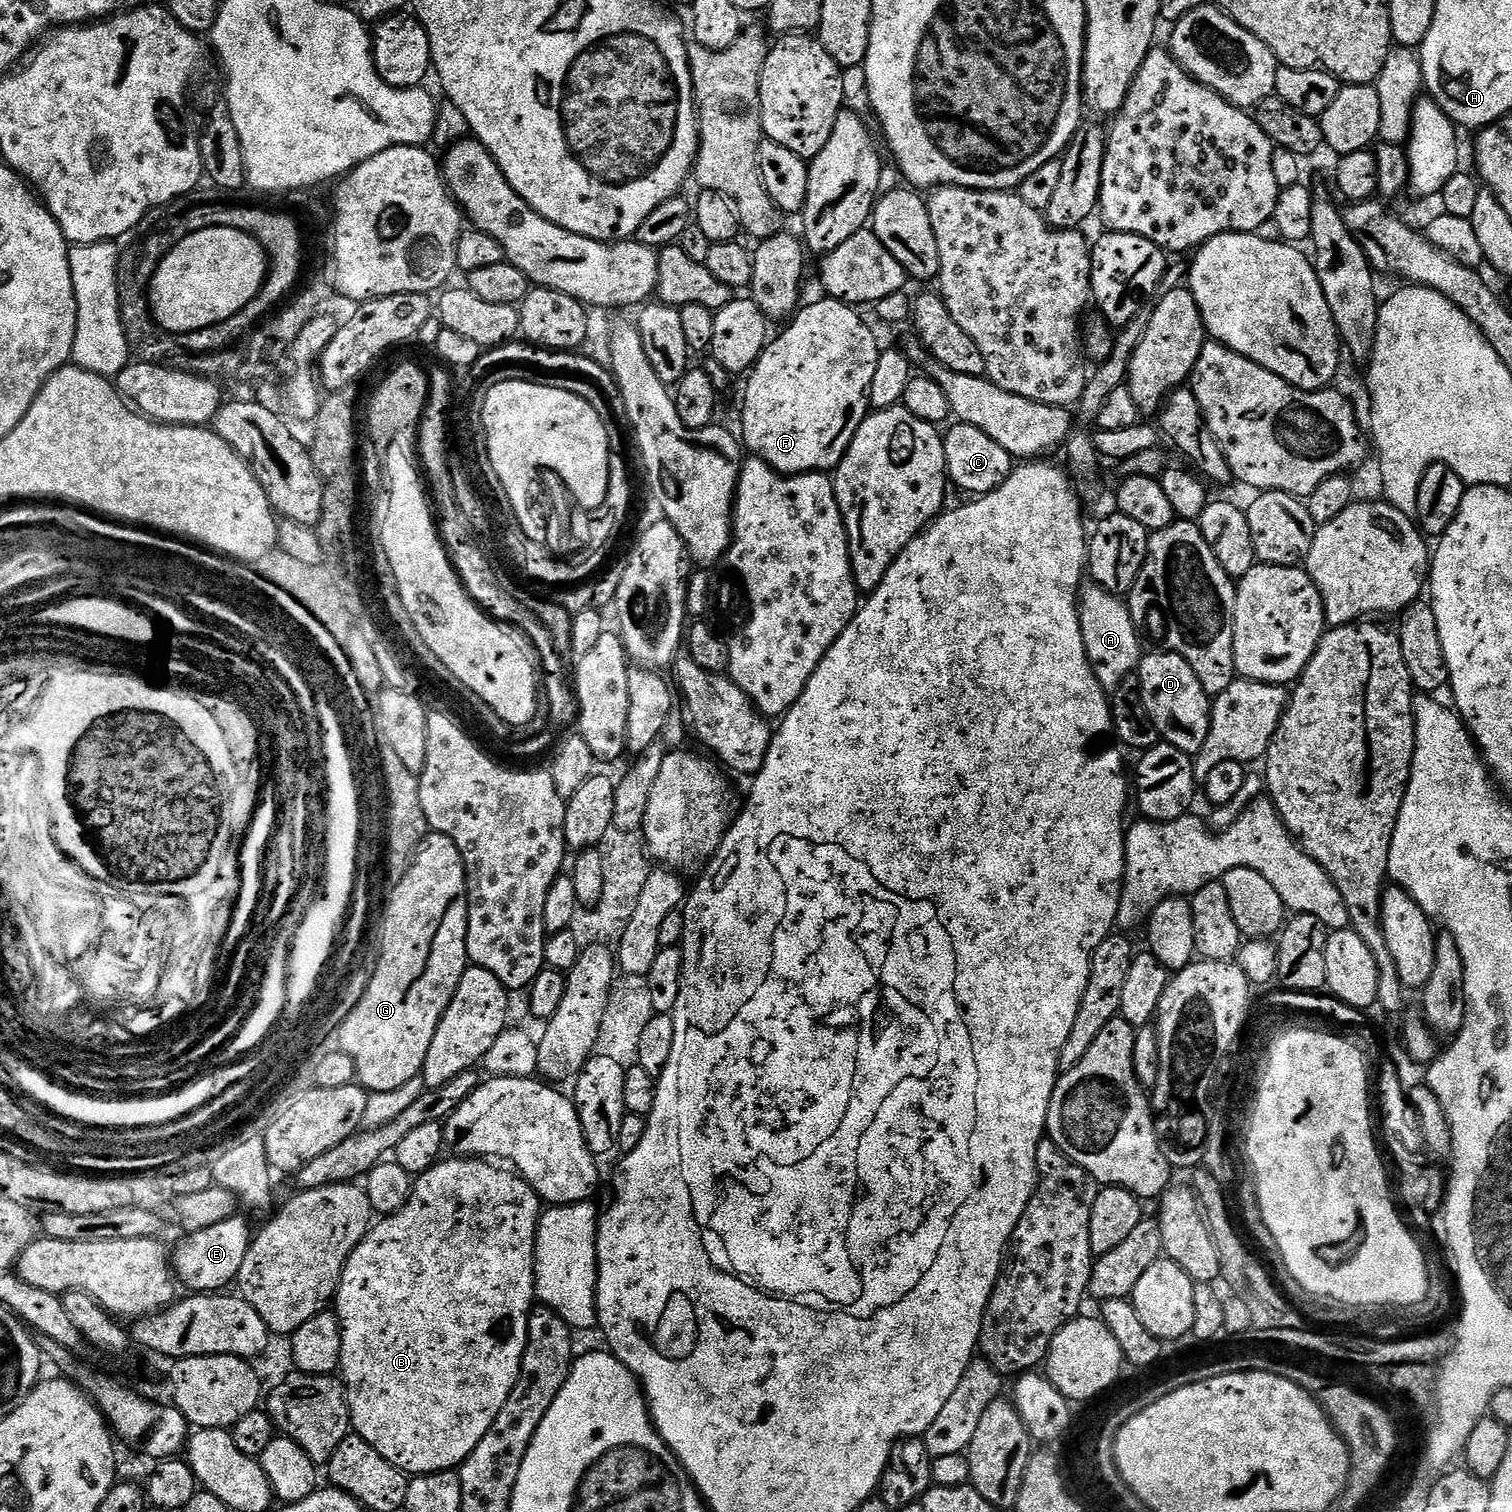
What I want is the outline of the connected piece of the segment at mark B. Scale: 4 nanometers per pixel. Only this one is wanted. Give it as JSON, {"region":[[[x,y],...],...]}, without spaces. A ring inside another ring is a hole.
{"region":[[[444,1158],[430,1170],[415,1177],[406,1206],[402,1206],[402,1210],[398,1210],[393,1216],[377,1219],[365,1234],[364,1241],[350,1254],[340,1275],[340,1284],[336,1288],[334,1311],[340,1320],[342,1350],[338,1372],[348,1397],[351,1431],[370,1442],[370,1446],[374,1446],[374,1450],[378,1450],[378,1454],[382,1454],[386,1462],[390,1462],[401,1472],[425,1476],[431,1472],[459,1469],[474,1450],[474,1446],[482,1442],[486,1430],[490,1430],[502,1406],[506,1406],[520,1376],[522,1358],[528,1345],[528,1318],[534,1311],[536,1294],[536,1227],[540,1225],[541,1215],[540,1197],[524,1181],[523,1176],[515,1171],[480,1158]]]}

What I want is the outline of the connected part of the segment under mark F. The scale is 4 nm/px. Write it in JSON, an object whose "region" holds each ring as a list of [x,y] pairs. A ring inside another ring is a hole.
{"region":[[[823,298],[824,300],[816,300],[813,304],[805,303],[803,307],[799,309],[791,317],[790,323],[787,325],[789,326],[788,329],[785,330],[784,333],[781,334],[780,337],[769,339],[768,345],[765,346],[763,354],[758,358],[758,362],[756,363],[755,368],[752,369],[750,375],[747,377],[748,385],[744,388],[744,409],[740,412],[740,428],[744,431],[744,440],[742,436],[742,444],[749,448],[751,455],[755,457],[757,460],[764,460],[765,463],[769,465],[769,467],[773,468],[776,472],[779,472],[781,476],[801,476],[803,472],[823,472],[825,474],[831,473],[833,470],[836,469],[837,466],[840,464],[840,459],[844,457],[846,454],[846,450],[850,446],[850,442],[854,438],[854,434],[858,430],[858,426],[862,426],[862,422],[869,416],[870,414],[870,405],[868,402],[868,387],[870,386],[870,382],[874,382],[874,370],[878,367],[878,358],[882,355],[882,348],[881,345],[876,345],[876,336],[874,333],[868,329],[868,324],[866,321],[863,320],[862,317],[859,316],[857,309],[850,304],[843,304],[840,300],[833,300],[831,298]]]}

